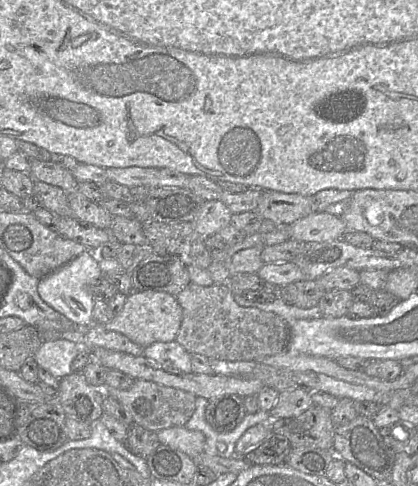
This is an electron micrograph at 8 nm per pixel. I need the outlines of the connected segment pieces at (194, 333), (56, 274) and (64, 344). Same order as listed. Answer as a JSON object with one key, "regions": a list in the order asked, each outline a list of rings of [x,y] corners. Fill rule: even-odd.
{"regions":[[[[191,282],[176,298],[182,308],[182,322],[175,341],[190,354],[200,354],[210,360],[263,362],[263,359],[279,354],[288,348],[290,325],[272,312],[239,306],[234,300],[228,283],[200,286]]],[[[87,249],[67,264],[40,279],[37,291],[47,305],[64,315],[75,326],[91,326],[94,323],[93,287],[102,275],[98,256]]],[[[58,339],[43,342],[34,356],[38,367],[48,371],[57,379],[62,379],[72,371],[72,362],[80,351],[78,344],[66,340]]]]}

